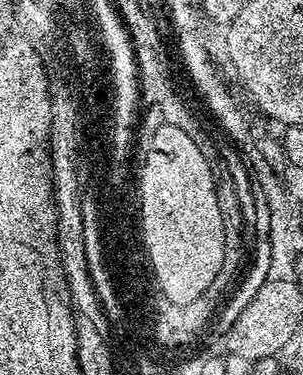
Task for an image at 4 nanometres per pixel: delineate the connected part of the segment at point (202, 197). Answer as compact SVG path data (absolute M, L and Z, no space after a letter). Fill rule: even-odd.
M165 122L160 126L160 130L156 130L156 134L152 134L143 156L146 157L142 160L142 166L140 165L137 199L140 201L140 237L145 249L145 258L148 261L153 282L167 296L168 301L177 305L187 304L193 302L199 294L204 294L204 290L208 290L208 285L215 280L216 274L220 274L220 266L224 266L224 250L226 249L224 246L224 222L220 222L220 206L216 202L214 169L204 158L200 146L196 146L196 142L192 142L192 138L188 138L188 134L184 134L184 130L180 130L180 126L172 126Z

